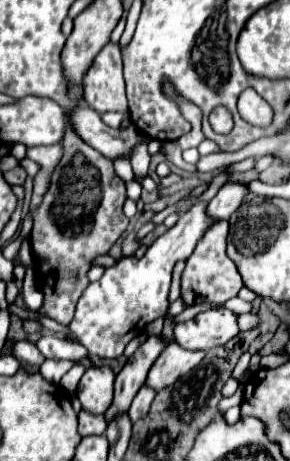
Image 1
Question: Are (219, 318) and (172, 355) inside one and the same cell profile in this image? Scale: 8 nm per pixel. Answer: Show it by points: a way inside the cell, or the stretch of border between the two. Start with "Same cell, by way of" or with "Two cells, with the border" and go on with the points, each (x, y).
Two cells, with the border (175, 342), (179, 343), (182, 347), (191, 350), (202, 350), (207, 352)

